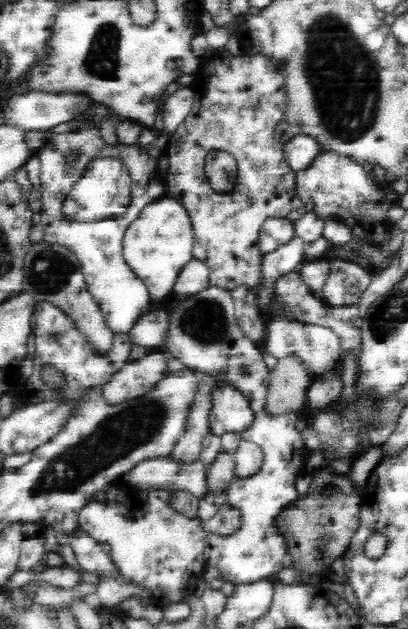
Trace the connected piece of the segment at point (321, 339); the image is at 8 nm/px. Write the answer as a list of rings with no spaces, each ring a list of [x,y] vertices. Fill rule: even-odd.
[[[272,308],[272,317],[267,320],[267,338],[263,349],[274,358],[280,360],[290,354],[297,354],[307,364],[307,367],[316,377],[332,371],[341,363],[343,350],[339,336],[328,325],[300,325],[300,323],[288,323],[282,321],[282,315]]]

